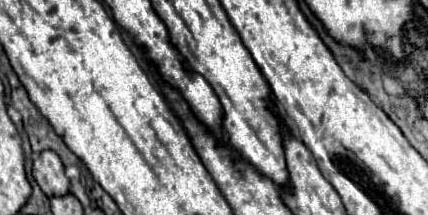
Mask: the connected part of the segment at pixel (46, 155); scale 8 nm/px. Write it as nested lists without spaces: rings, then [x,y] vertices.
[[[43,151],[33,161],[33,179],[47,197],[69,193],[69,179],[65,177],[65,167],[55,151]]]

